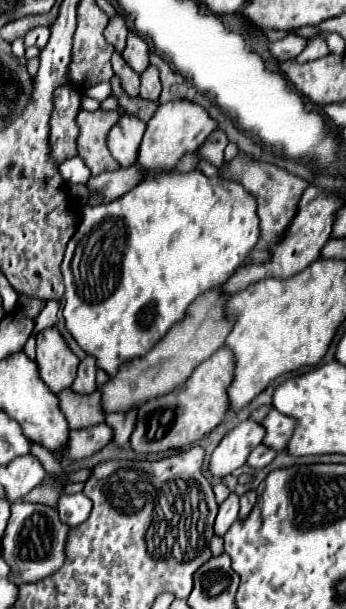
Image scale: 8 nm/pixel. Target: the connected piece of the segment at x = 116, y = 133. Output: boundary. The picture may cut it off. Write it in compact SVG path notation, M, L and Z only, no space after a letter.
M122 115L116 127L112 127L108 135L108 149L120 167L130 167L136 163L144 131L146 123L140 123L140 119L132 115Z

